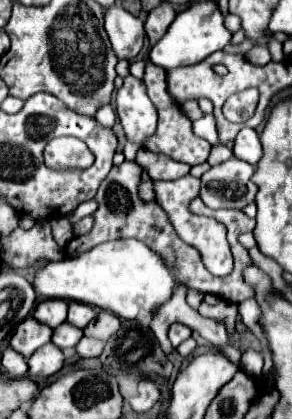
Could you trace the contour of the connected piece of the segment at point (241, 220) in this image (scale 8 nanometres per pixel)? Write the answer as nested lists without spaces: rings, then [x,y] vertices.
[[[124,161],[122,165],[118,167],[112,167],[112,171],[108,173],[108,177],[100,183],[100,189],[96,193],[96,203],[98,203],[98,209],[94,211],[94,227],[90,233],[86,233],[84,237],[76,237],[68,243],[68,247],[64,249],[64,253],[68,257],[76,257],[84,251],[90,251],[92,247],[96,247],[98,243],[104,243],[104,241],[112,241],[112,239],[122,239],[122,237],[134,237],[134,239],[140,239],[144,243],[148,243],[148,247],[154,247],[156,251],[160,251],[160,255],[164,255],[170,263],[176,263],[178,269],[178,279],[182,285],[186,285],[188,289],[196,289],[200,293],[214,293],[214,295],[220,295],[224,301],[230,301],[230,303],[242,303],[250,297],[254,297],[254,291],[250,285],[246,285],[242,281],[242,269],[250,263],[250,255],[246,251],[246,247],[238,241],[238,235],[246,233],[246,231],[254,231],[256,227],[256,221],[246,217],[242,211],[228,211],[228,209],[208,209],[198,197],[190,203],[190,211],[194,215],[206,215],[206,217],[214,217],[216,221],[228,225],[228,233],[230,233],[230,245],[232,245],[232,255],[234,255],[234,271],[228,275],[228,277],[214,277],[208,273],[208,269],[204,267],[202,259],[194,257],[192,253],[192,247],[188,243],[184,243],[178,233],[174,231],[170,219],[168,219],[168,213],[156,203],[144,203],[140,197],[138,197],[138,185],[140,185],[140,179],[142,179],[142,167],[136,163],[136,161]]]

